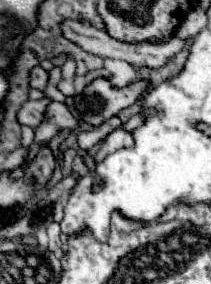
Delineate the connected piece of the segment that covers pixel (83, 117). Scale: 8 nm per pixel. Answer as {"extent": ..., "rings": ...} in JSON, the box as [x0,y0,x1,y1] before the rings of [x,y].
{"extent":[72,78,150,126],"rings":[[[96,78],[92,80],[82,94],[74,96],[72,114],[88,126],[100,126],[108,118],[116,116],[120,110],[136,104],[140,96],[150,88],[150,80],[134,80],[132,84],[118,88],[112,84],[110,78]]]}

